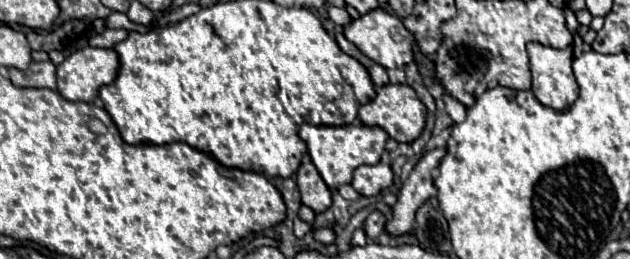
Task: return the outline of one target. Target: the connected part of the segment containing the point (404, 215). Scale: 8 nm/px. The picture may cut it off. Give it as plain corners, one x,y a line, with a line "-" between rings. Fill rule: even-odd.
434,149
428,155
424,155
416,163
408,179
402,183
402,189
398,193
398,203
392,207
392,215
384,227
390,237
398,237
412,231
414,221
416,221
414,219
416,211
422,207
426,199
436,195
436,185
434,185
432,175
440,159
444,157
444,153
446,149

